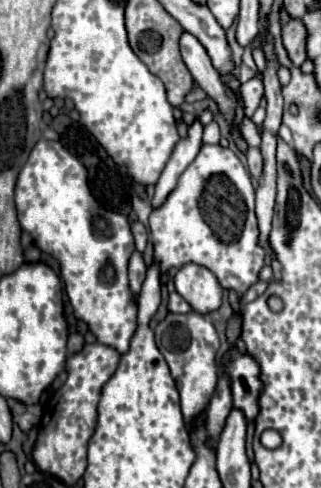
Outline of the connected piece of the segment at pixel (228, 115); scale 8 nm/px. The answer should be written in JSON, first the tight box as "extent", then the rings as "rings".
{"extent":[180,33,248,153],"rings":[[[184,33],[180,37],[180,51],[182,51],[182,59],[184,59],[188,71],[192,73],[194,81],[198,83],[198,87],[204,89],[206,95],[216,101],[224,121],[230,125],[230,133],[232,133],[232,139],[234,139],[236,147],[242,153],[246,153],[248,151],[248,143],[240,135],[238,125],[234,125],[236,103],[228,97],[226,87],[222,85],[216,69],[210,65],[210,57],[206,57],[206,49],[202,49],[202,45],[198,45],[198,41],[194,41],[194,37],[190,37],[190,33]]]}

